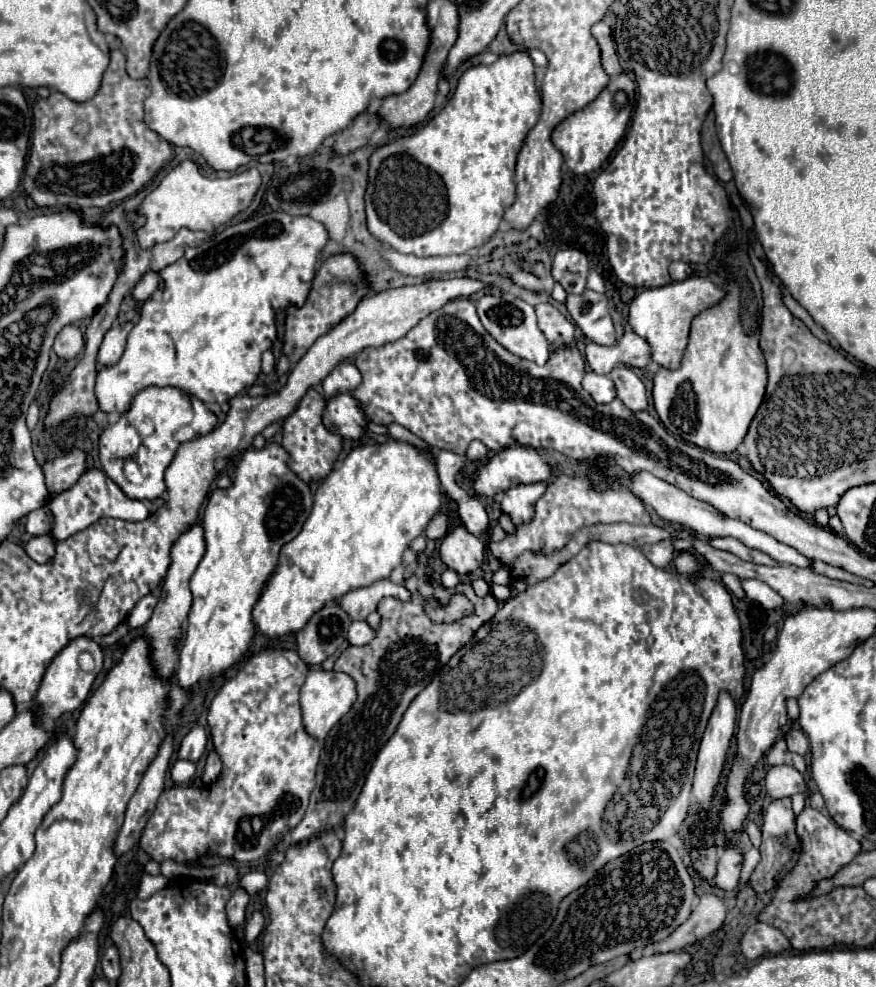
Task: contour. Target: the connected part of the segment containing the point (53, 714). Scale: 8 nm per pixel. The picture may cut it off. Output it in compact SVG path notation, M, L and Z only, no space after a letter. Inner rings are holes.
M75 637L69 641L67 647L63 647L57 657L51 661L51 665L47 667L47 673L41 681L41 687L39 687L39 693L37 693L37 699L33 701L33 707L37 709L39 717L37 721L41 723L45 717L51 717L51 719L57 719L61 717L65 711L73 711L77 707L81 707L91 691L91 685L95 681L95 675L101 671L103 667L103 647L93 639L93 637ZM79 651L91 651L93 657L95 657L95 671L93 673L85 673L79 669L77 665L77 653Z

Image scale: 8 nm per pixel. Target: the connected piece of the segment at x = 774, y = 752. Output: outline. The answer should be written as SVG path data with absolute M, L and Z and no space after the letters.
M785 737L775 741L775 745L767 751L767 759L773 759L773 765L793 765L801 773L805 771L805 759L801 755L789 753L789 749L785 745Z

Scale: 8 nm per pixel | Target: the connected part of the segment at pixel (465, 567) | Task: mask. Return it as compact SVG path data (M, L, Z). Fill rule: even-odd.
M451 511L451 519L455 525L451 533L447 533L441 541L441 559L449 569L457 573L471 573L483 563L486 546L477 535L467 531L457 511Z

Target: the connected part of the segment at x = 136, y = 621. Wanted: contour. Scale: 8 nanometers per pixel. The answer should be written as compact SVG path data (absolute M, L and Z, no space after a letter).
M153 593L145 595L143 599L139 599L139 601L135 603L135 607L131 609L129 617L127 617L129 625L131 625L131 627L143 627L143 625L147 625L147 621L149 621L151 615L153 615L153 607L157 605L157 601L159 601L159 597L153 595Z

